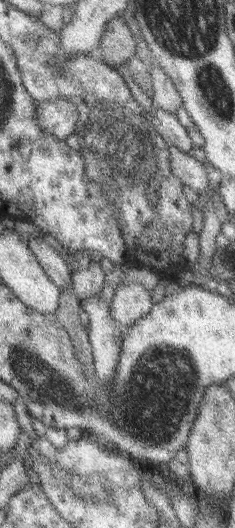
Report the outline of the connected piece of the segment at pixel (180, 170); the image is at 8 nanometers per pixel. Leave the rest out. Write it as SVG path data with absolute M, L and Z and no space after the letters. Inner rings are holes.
M172 146L169 147L169 151L172 174L178 177L183 185L191 187L198 194L212 192L203 162Z

